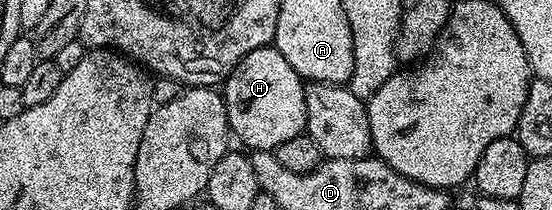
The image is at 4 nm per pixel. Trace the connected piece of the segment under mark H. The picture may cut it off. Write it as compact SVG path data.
M272 44L248 52L248 56L241 58L225 75L220 90L231 135L250 150L273 151L284 144L284 140L292 140L292 136L303 133L306 128L305 91L304 79Z

